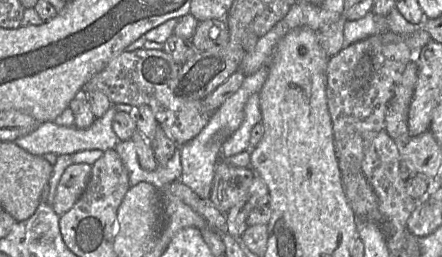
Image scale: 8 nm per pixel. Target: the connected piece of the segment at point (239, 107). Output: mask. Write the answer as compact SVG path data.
M261 67L253 74L246 75L238 90L219 109L212 113L212 117L200 133L181 146L182 174L180 180L200 198L204 200L210 199L215 166L220 160L222 146L243 121L244 108L248 98L252 94L258 94L261 91L267 77L267 67Z

